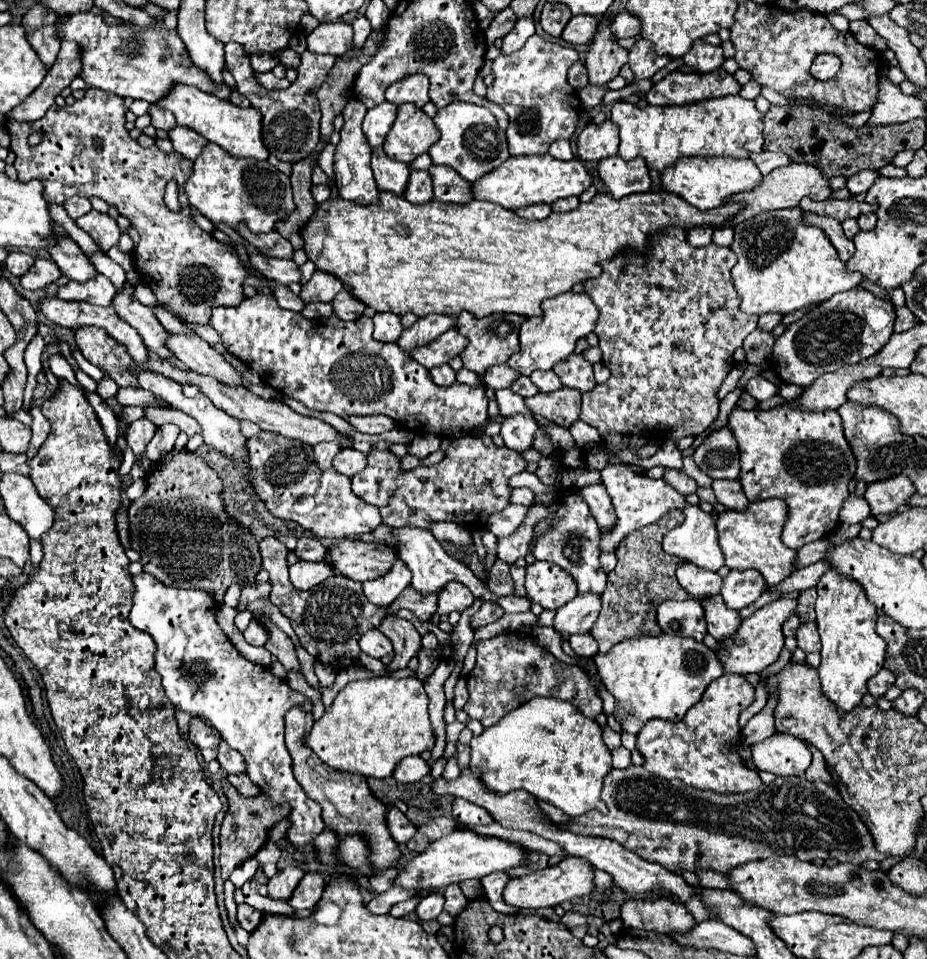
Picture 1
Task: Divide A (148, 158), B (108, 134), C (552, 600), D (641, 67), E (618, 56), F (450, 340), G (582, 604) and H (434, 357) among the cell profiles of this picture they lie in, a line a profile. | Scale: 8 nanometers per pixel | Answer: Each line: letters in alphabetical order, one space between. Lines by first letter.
A B
C
D
E
F H
G

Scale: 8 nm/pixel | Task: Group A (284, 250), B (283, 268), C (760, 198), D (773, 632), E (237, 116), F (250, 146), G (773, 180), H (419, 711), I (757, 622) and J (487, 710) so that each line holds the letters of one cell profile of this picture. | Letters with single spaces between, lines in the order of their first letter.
A
B
C G
D I
E F
H
J

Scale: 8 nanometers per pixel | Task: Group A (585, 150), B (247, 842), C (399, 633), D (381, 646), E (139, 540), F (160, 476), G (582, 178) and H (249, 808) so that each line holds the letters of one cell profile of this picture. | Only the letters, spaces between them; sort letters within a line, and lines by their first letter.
A
B H
C
D
E F
G

